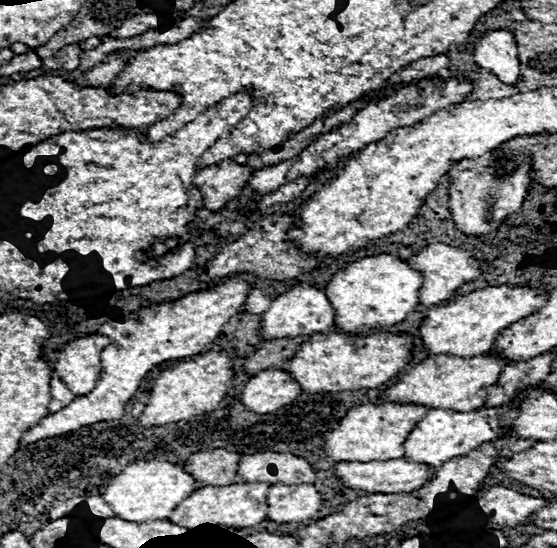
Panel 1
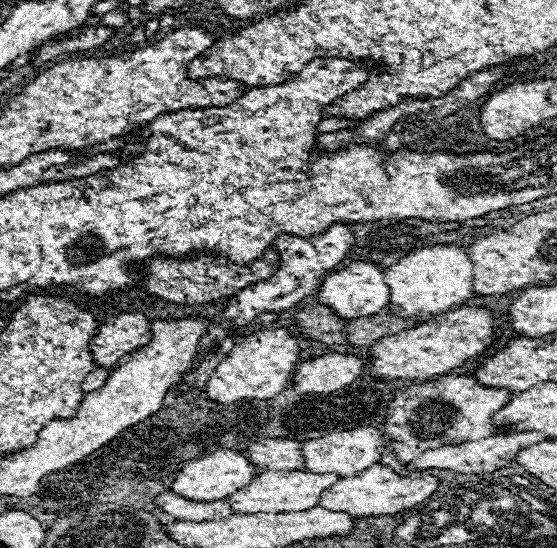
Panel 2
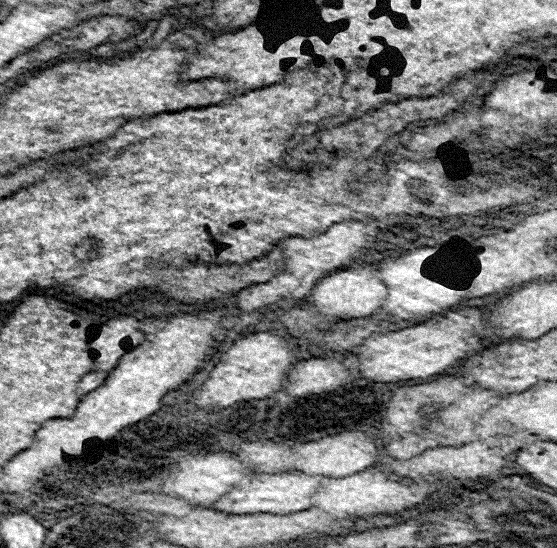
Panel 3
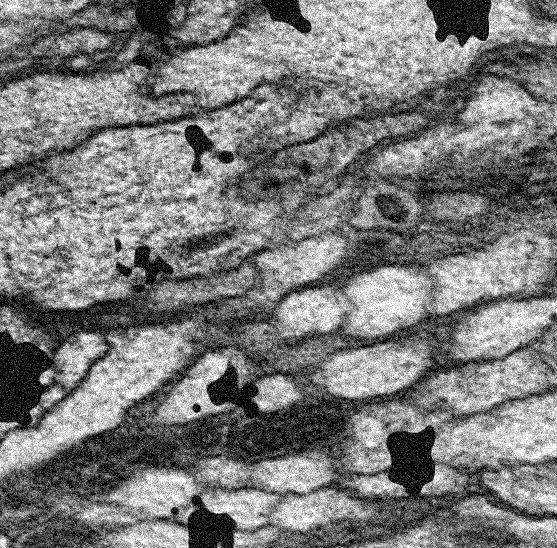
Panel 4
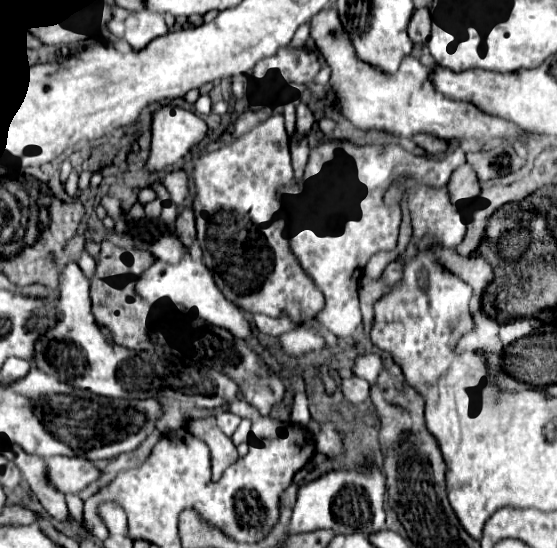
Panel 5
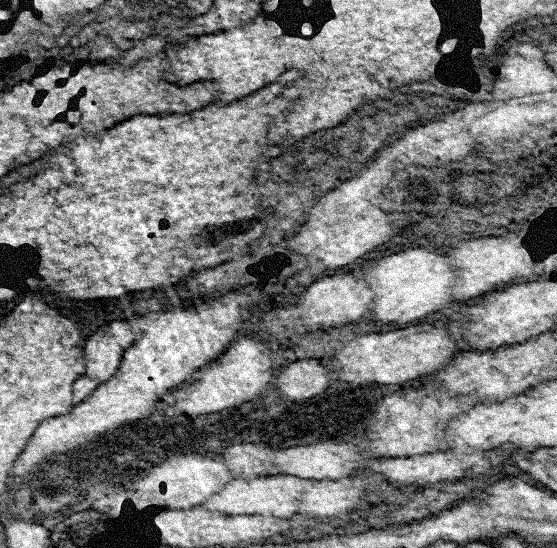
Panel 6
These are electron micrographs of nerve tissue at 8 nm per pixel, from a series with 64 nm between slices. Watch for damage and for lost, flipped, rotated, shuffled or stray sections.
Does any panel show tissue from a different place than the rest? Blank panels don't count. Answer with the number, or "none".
5

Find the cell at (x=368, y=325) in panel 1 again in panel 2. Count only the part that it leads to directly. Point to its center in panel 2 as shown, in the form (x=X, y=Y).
(x=435, y=279)

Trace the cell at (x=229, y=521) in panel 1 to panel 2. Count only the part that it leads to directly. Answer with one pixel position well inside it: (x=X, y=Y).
(x=273, y=492)

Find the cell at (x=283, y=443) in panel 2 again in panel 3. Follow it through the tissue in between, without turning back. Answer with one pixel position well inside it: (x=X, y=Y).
(x=265, y=457)

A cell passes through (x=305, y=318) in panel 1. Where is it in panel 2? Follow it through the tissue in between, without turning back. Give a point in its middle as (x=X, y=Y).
(x=360, y=291)

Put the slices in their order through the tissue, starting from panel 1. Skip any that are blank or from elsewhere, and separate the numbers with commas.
1, 6, 4, 3, 2

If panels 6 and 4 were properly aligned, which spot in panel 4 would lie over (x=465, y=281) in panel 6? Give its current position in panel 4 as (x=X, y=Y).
(x=433, y=299)

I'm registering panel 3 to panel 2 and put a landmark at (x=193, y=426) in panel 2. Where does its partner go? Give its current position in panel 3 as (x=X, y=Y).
(x=193, y=426)

